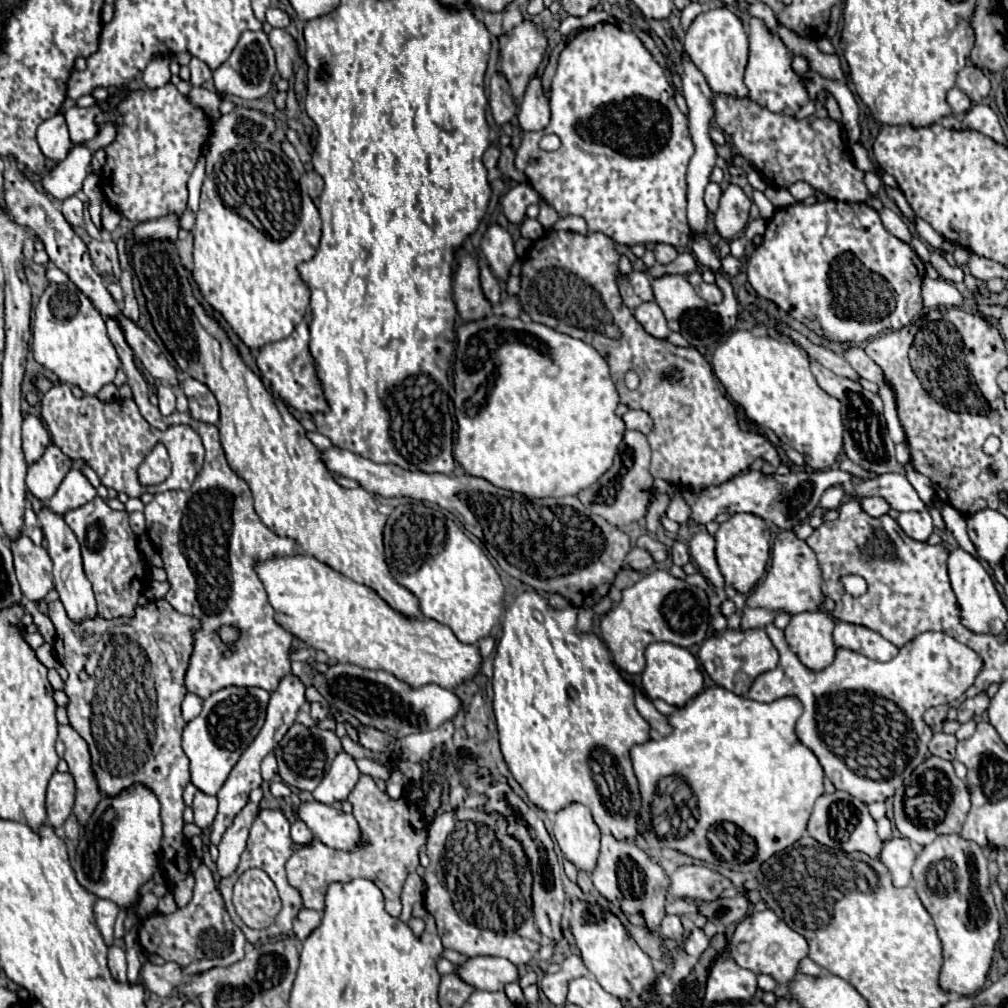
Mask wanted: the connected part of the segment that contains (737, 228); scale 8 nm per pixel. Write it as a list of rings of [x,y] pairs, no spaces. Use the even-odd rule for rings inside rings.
[[[730,184],[722,192],[718,210],[714,214],[714,222],[716,222],[716,230],[718,230],[720,238],[732,240],[746,228],[750,204],[752,202],[748,200],[748,196],[734,184]]]

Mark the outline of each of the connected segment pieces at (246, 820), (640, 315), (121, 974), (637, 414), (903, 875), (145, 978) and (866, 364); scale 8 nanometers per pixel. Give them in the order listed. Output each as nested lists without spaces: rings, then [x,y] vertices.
[[[254,788],[250,792],[250,798],[248,798],[248,804],[246,808],[242,808],[242,812],[238,812],[238,816],[234,816],[234,822],[226,828],[220,844],[218,844],[218,874],[220,876],[228,876],[236,870],[238,866],[238,860],[240,860],[240,854],[244,852],[246,848],[246,840],[248,840],[248,830],[250,830],[250,824],[256,816],[256,810],[258,810],[258,804],[263,798],[262,788]]]
[[[644,302],[634,310],[634,318],[644,326],[644,330],[660,340],[666,340],[670,334],[670,328],[666,324],[666,318],[656,302]]]
[[[118,946],[108,948],[108,968],[110,968],[110,974],[114,976],[114,980],[126,982],[126,956],[124,956],[122,948],[118,948]]]
[[[628,410],[622,420],[628,430],[638,430],[642,434],[648,434],[652,430],[652,418],[644,410]]]
[[[892,838],[892,840],[884,842],[884,848],[880,852],[880,860],[888,866],[888,870],[892,874],[892,882],[898,888],[910,884],[914,858],[916,858],[916,854],[906,838]]]
[[[144,962],[140,968],[140,978],[146,990],[150,990],[152,994],[158,994],[160,998],[170,996],[178,986],[182,986],[182,968],[174,962],[162,964],[162,966],[154,966],[150,962]]]
[[[858,346],[848,348],[848,350],[844,352],[844,358],[852,364],[852,368],[854,368],[862,378],[866,378],[866,380],[870,380],[870,382],[874,382],[874,384],[878,384],[878,386],[890,386],[890,384],[886,382],[886,378],[884,378],[882,368],[878,368],[878,364],[874,364],[874,360],[870,360],[868,354],[866,354],[862,348],[858,348]]]

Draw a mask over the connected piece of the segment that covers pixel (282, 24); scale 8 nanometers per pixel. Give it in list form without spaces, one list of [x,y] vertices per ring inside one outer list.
[[[268,8],[266,20],[272,28],[288,28],[288,24],[290,24],[290,16],[280,8]]]

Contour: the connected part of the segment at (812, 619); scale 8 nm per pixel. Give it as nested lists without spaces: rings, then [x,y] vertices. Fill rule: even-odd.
[[[818,610],[794,614],[784,628],[784,636],[800,662],[810,670],[818,672],[828,668],[836,656],[832,630],[834,618]]]

